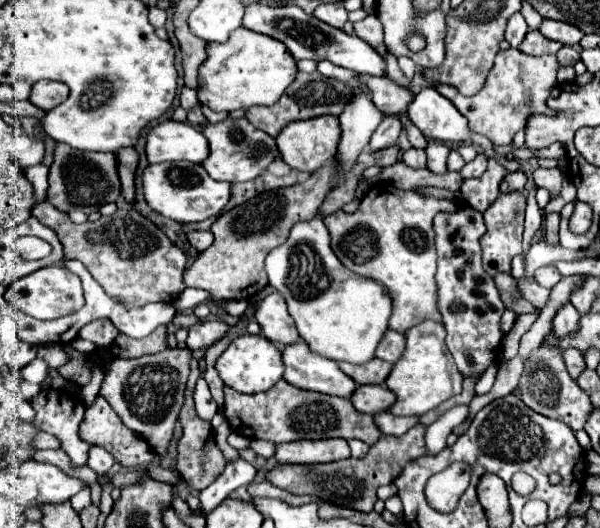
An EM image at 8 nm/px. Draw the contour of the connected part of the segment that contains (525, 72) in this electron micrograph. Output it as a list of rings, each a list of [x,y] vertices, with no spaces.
[[[508,48],[496,54],[488,80],[476,96],[462,96],[454,86],[448,86],[448,84],[436,84],[436,88],[450,102],[454,102],[458,110],[462,110],[462,116],[468,120],[468,126],[472,132],[486,136],[494,146],[506,146],[506,144],[512,144],[514,134],[524,128],[528,116],[548,114],[546,98],[556,86],[558,68],[560,64],[554,54],[536,58],[536,56],[526,56],[516,48]]]

